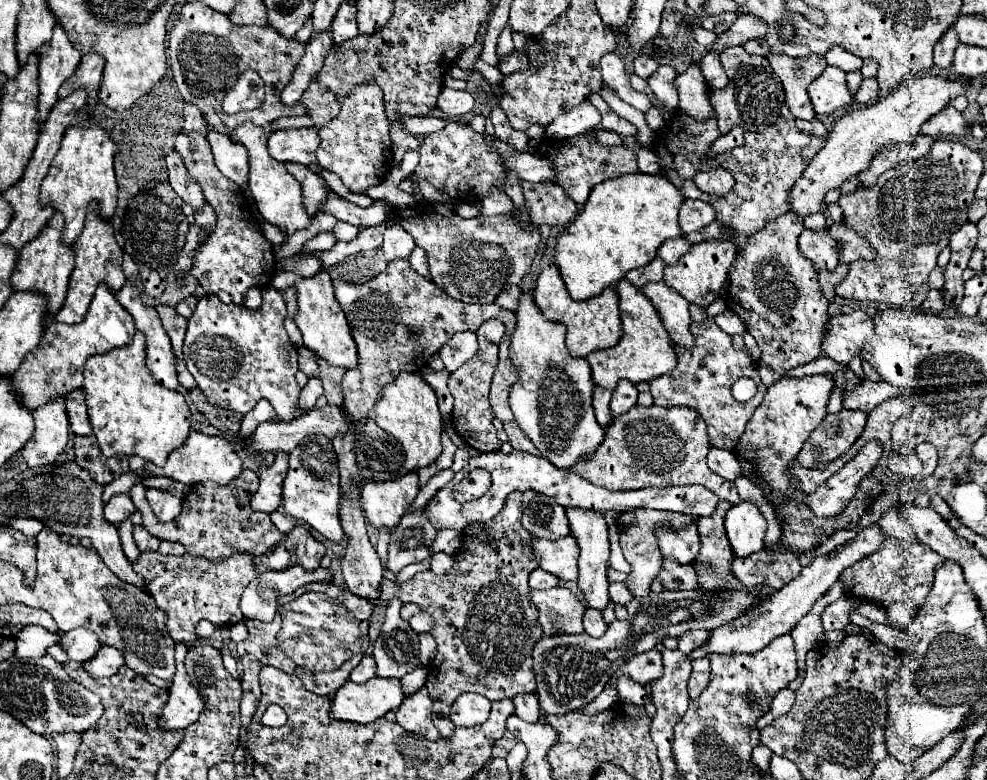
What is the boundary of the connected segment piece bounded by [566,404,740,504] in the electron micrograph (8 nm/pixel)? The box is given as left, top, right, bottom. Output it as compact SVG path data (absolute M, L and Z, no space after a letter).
M636 404L626 414L616 416L606 428L604 442L580 458L566 472L580 474L596 486L608 490L640 490L648 486L668 488L668 486L686 486L686 484L702 484L712 490L718 498L724 498L732 504L740 502L734 482L716 476L708 464L706 454L710 450L710 440L706 434L706 424L700 414L692 408L676 406L676 408L660 408L640 406Z

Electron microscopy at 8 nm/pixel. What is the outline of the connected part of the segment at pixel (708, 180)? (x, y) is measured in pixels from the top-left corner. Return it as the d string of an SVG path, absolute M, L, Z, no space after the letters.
M714 166L706 172L698 172L694 176L696 180L696 186L708 194L714 194L714 196L722 196L728 192L728 188L734 186L734 176L722 168L722 166Z

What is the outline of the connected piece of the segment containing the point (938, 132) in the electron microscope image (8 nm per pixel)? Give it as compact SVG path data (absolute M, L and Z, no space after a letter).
M944 108L932 120L922 124L920 132L930 138L960 138L970 132L970 124L966 122L964 114L954 108Z

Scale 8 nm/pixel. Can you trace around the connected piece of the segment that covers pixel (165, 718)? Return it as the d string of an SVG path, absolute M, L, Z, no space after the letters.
M176 642L176 674L174 674L172 686L168 690L168 700L164 702L162 714L158 716L158 722L164 730L186 728L188 724L192 724L198 718L198 714L204 708L204 698L192 686L192 682L184 670L186 650L188 648L182 642Z

